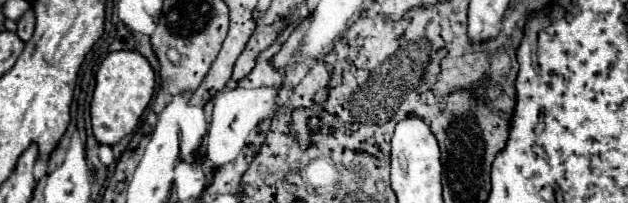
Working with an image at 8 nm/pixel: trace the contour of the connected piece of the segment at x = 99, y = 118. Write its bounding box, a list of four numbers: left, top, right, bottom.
[90,50,154,144]

